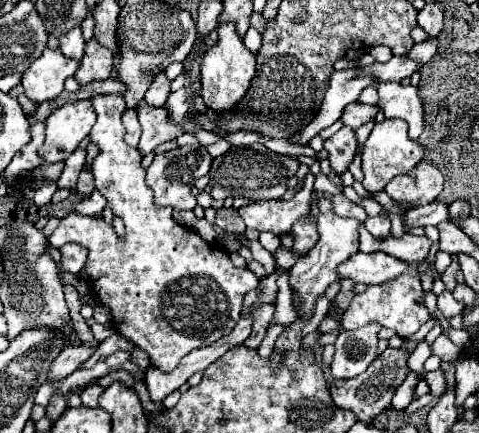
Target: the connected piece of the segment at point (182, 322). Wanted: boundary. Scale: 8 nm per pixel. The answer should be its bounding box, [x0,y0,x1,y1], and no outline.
[49,95,259,373]

